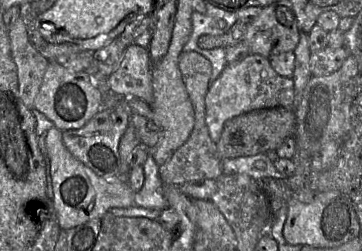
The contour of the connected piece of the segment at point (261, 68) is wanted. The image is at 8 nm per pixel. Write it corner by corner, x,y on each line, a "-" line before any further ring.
249,54
239,62
227,64
214,80
205,95
205,122
210,138
216,143
224,123
241,114
259,109
292,108
295,101
292,77
283,77
271,67
268,59
258,54

